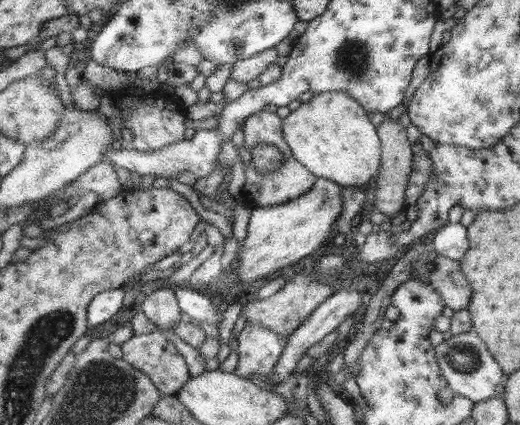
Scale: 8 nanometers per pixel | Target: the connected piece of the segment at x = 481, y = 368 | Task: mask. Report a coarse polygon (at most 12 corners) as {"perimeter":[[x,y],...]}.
{"perimeter":[[473,331],[435,346],[447,388],[493,398],[501,367]]}

